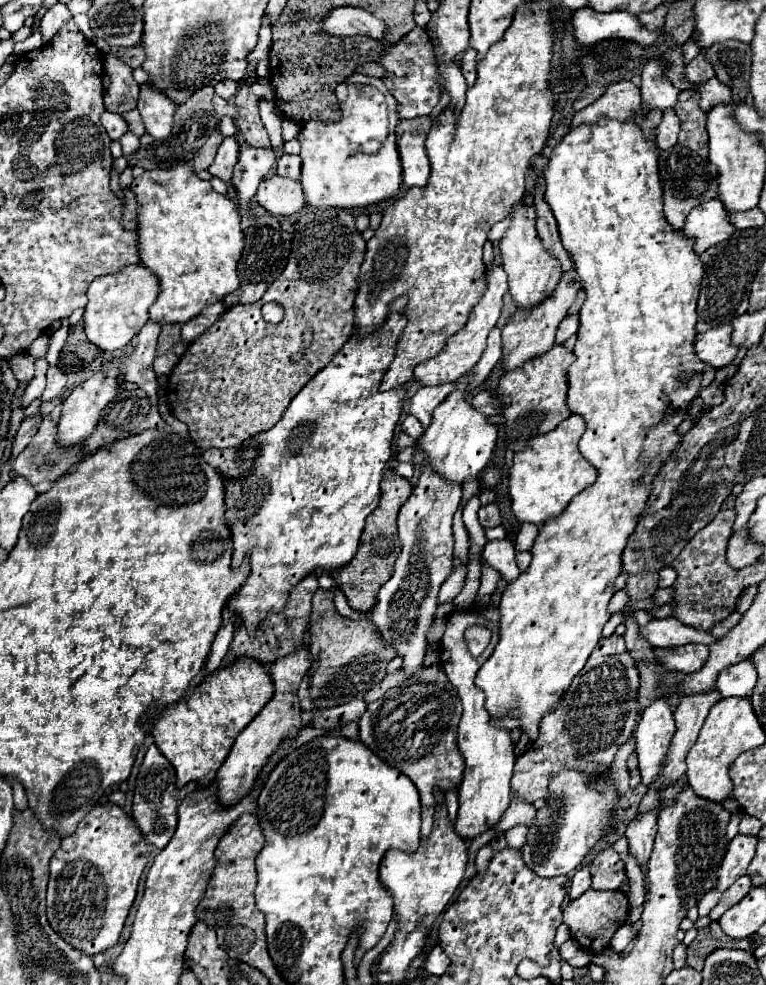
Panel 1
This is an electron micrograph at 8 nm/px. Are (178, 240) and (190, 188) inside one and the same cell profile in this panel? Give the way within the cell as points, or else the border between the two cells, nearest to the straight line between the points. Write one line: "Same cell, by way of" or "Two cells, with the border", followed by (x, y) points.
Same cell, by way of (188, 210)

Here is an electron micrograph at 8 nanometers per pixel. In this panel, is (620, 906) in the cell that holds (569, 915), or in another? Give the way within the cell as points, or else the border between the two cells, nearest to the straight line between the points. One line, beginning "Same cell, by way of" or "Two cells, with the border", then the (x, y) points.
Same cell, by way of (595, 914)

